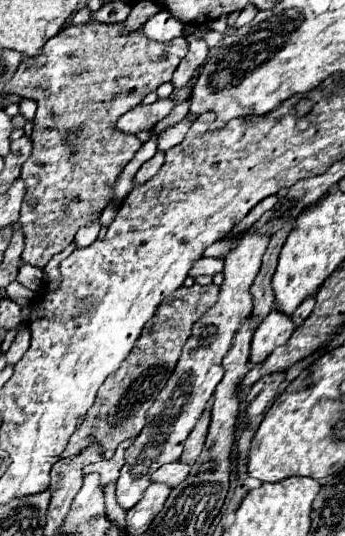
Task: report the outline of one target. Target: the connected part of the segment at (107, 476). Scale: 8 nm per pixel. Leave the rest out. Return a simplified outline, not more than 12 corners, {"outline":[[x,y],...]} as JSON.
{"outline":[[124,441],[118,455],[84,467],[84,475],[98,473],[100,487],[118,479],[124,465],[124,451],[132,443]]}

